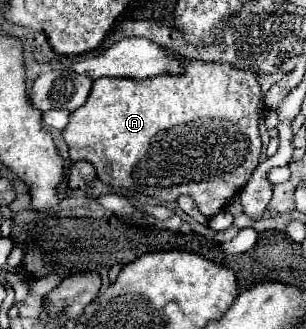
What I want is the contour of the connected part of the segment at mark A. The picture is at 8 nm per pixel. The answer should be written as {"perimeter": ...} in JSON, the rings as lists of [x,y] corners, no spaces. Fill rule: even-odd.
{"perimeter":[[[171,50],[175,58],[185,62],[183,74],[161,74],[157,78],[99,78],[93,82],[87,102],[71,112],[63,138],[69,146],[73,162],[89,160],[97,178],[111,188],[125,188],[155,198],[161,204],[175,202],[187,194],[195,200],[203,216],[217,216],[223,206],[241,192],[259,164],[261,138],[259,118],[263,118],[261,84],[251,70],[235,68],[227,62],[203,62],[181,56]]]}

